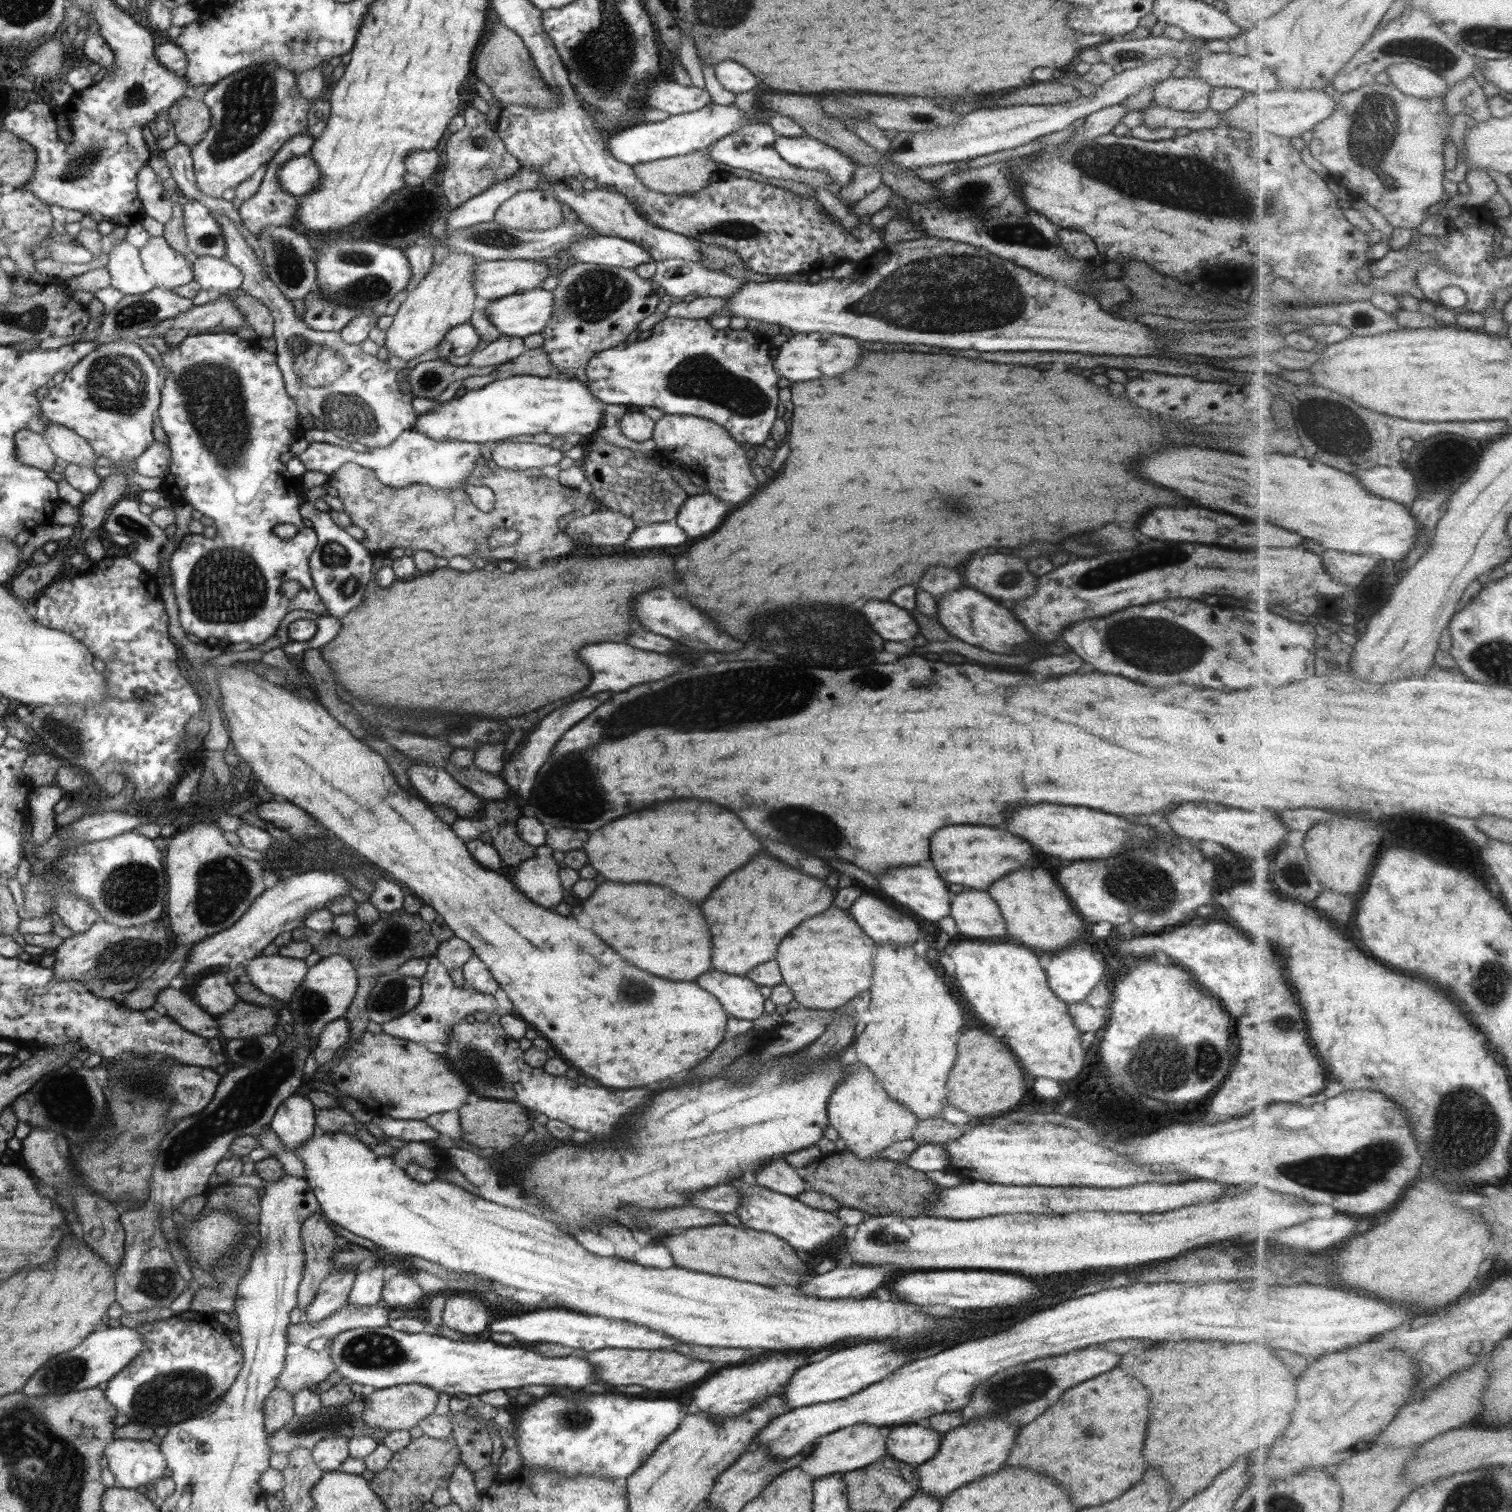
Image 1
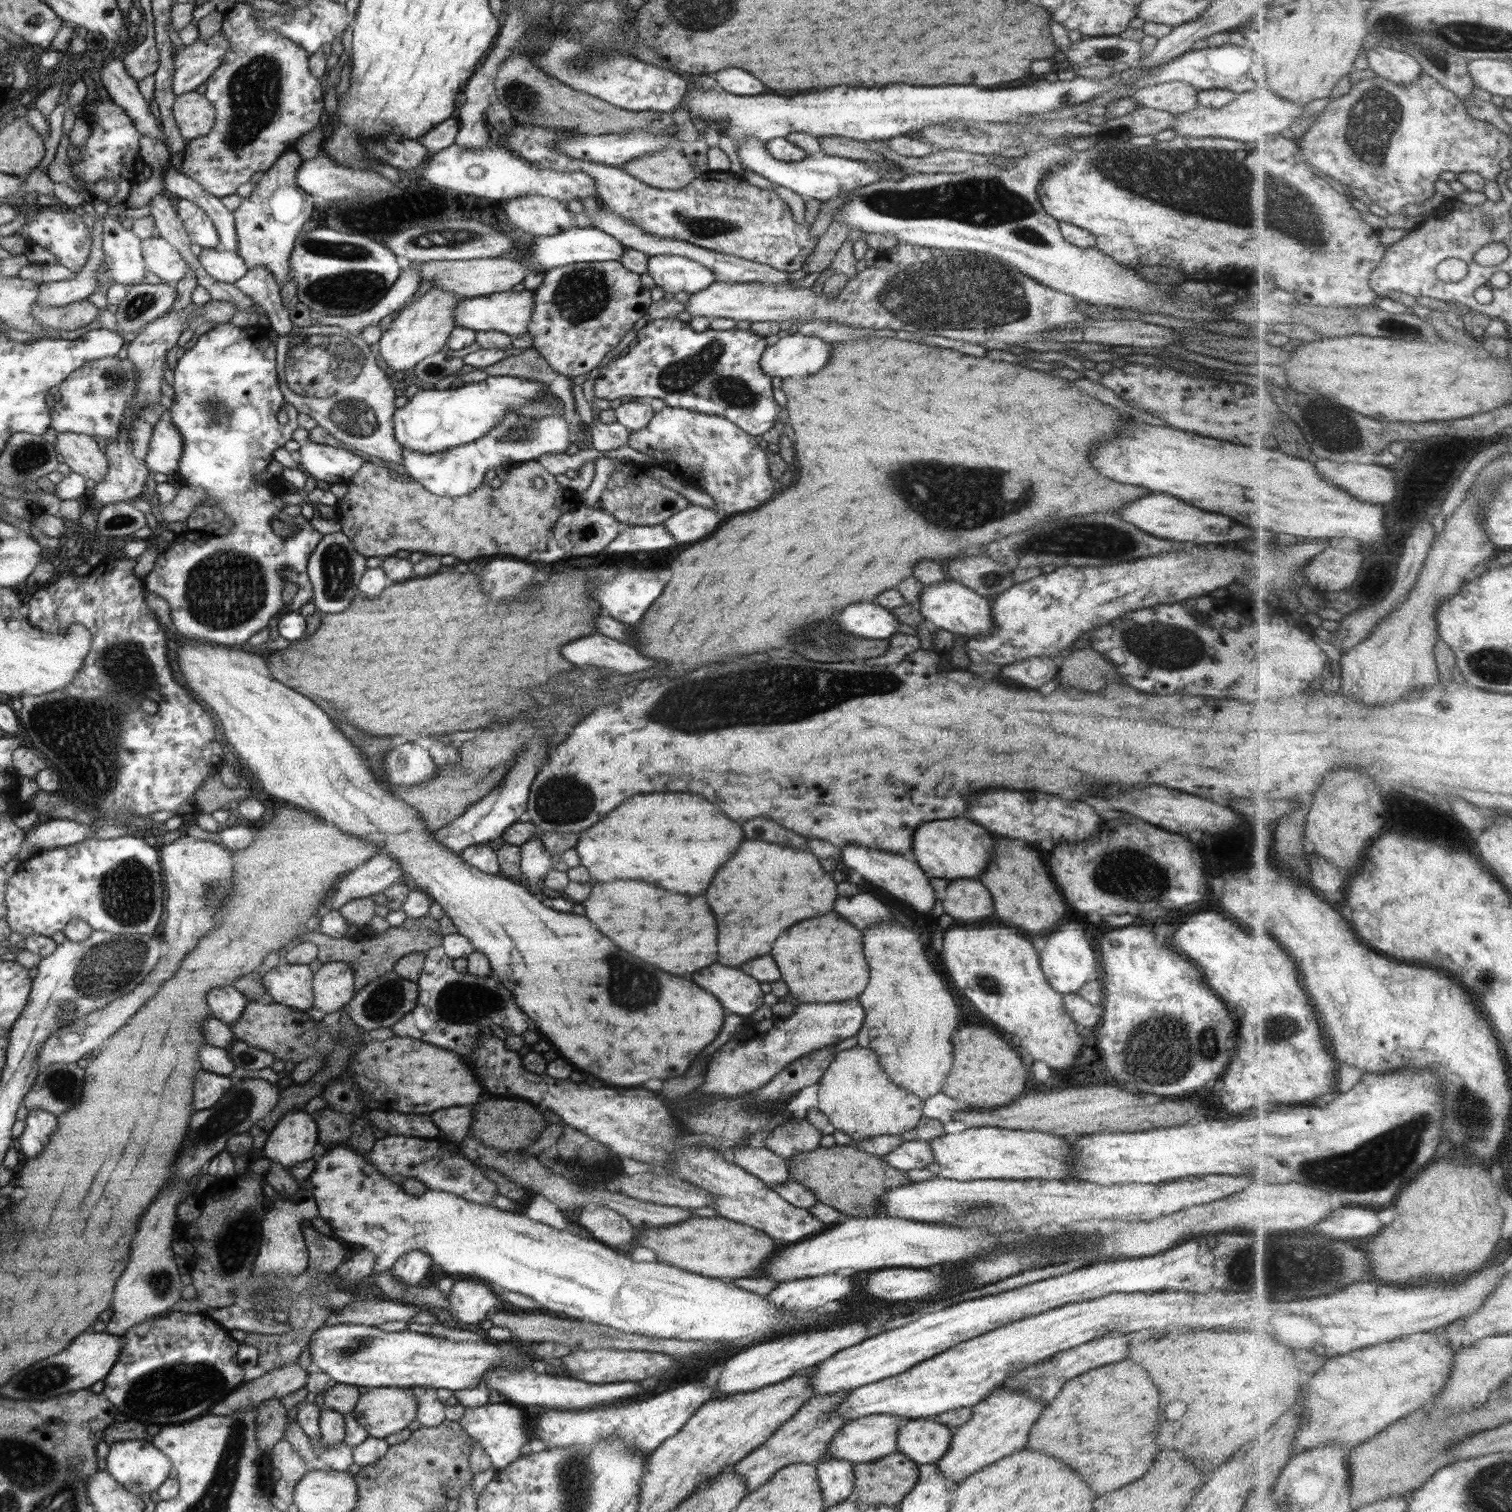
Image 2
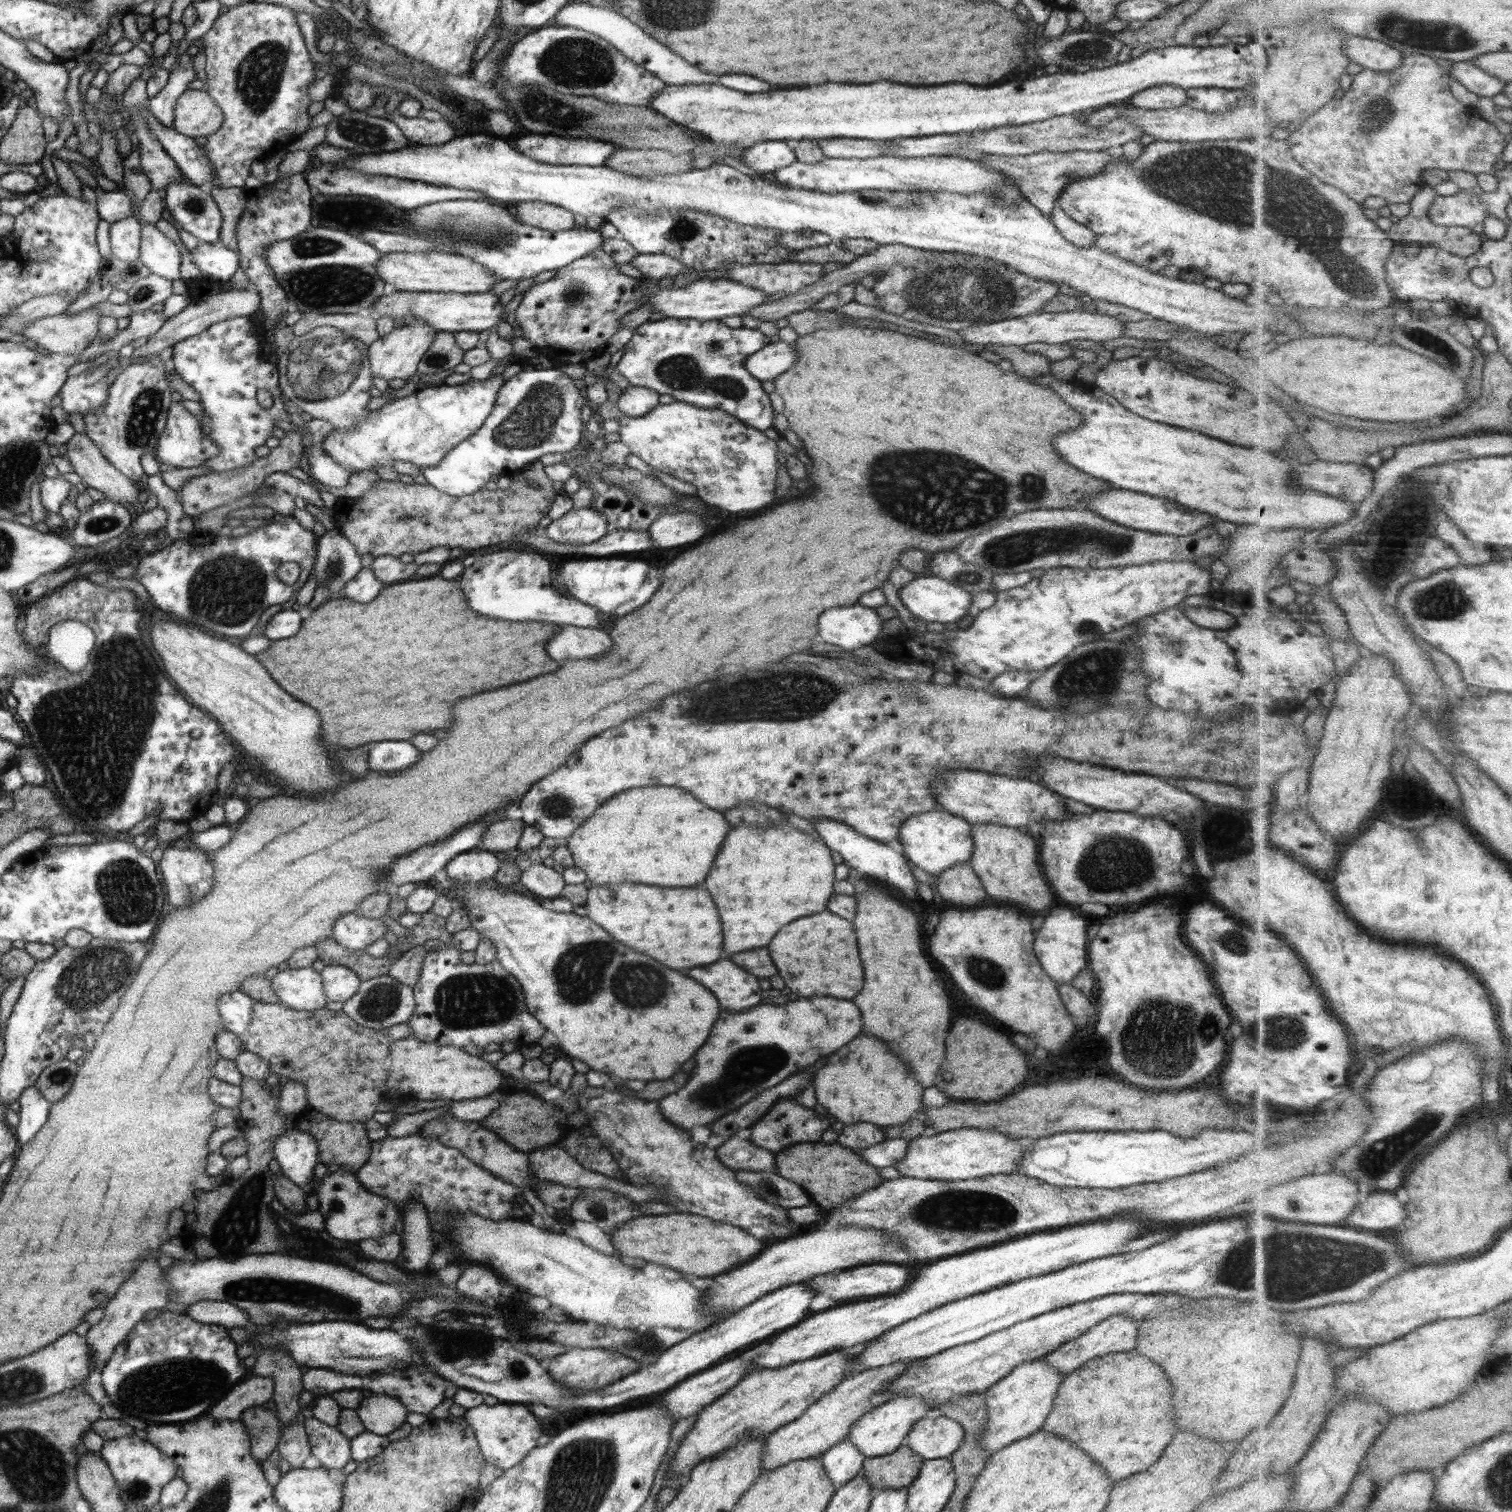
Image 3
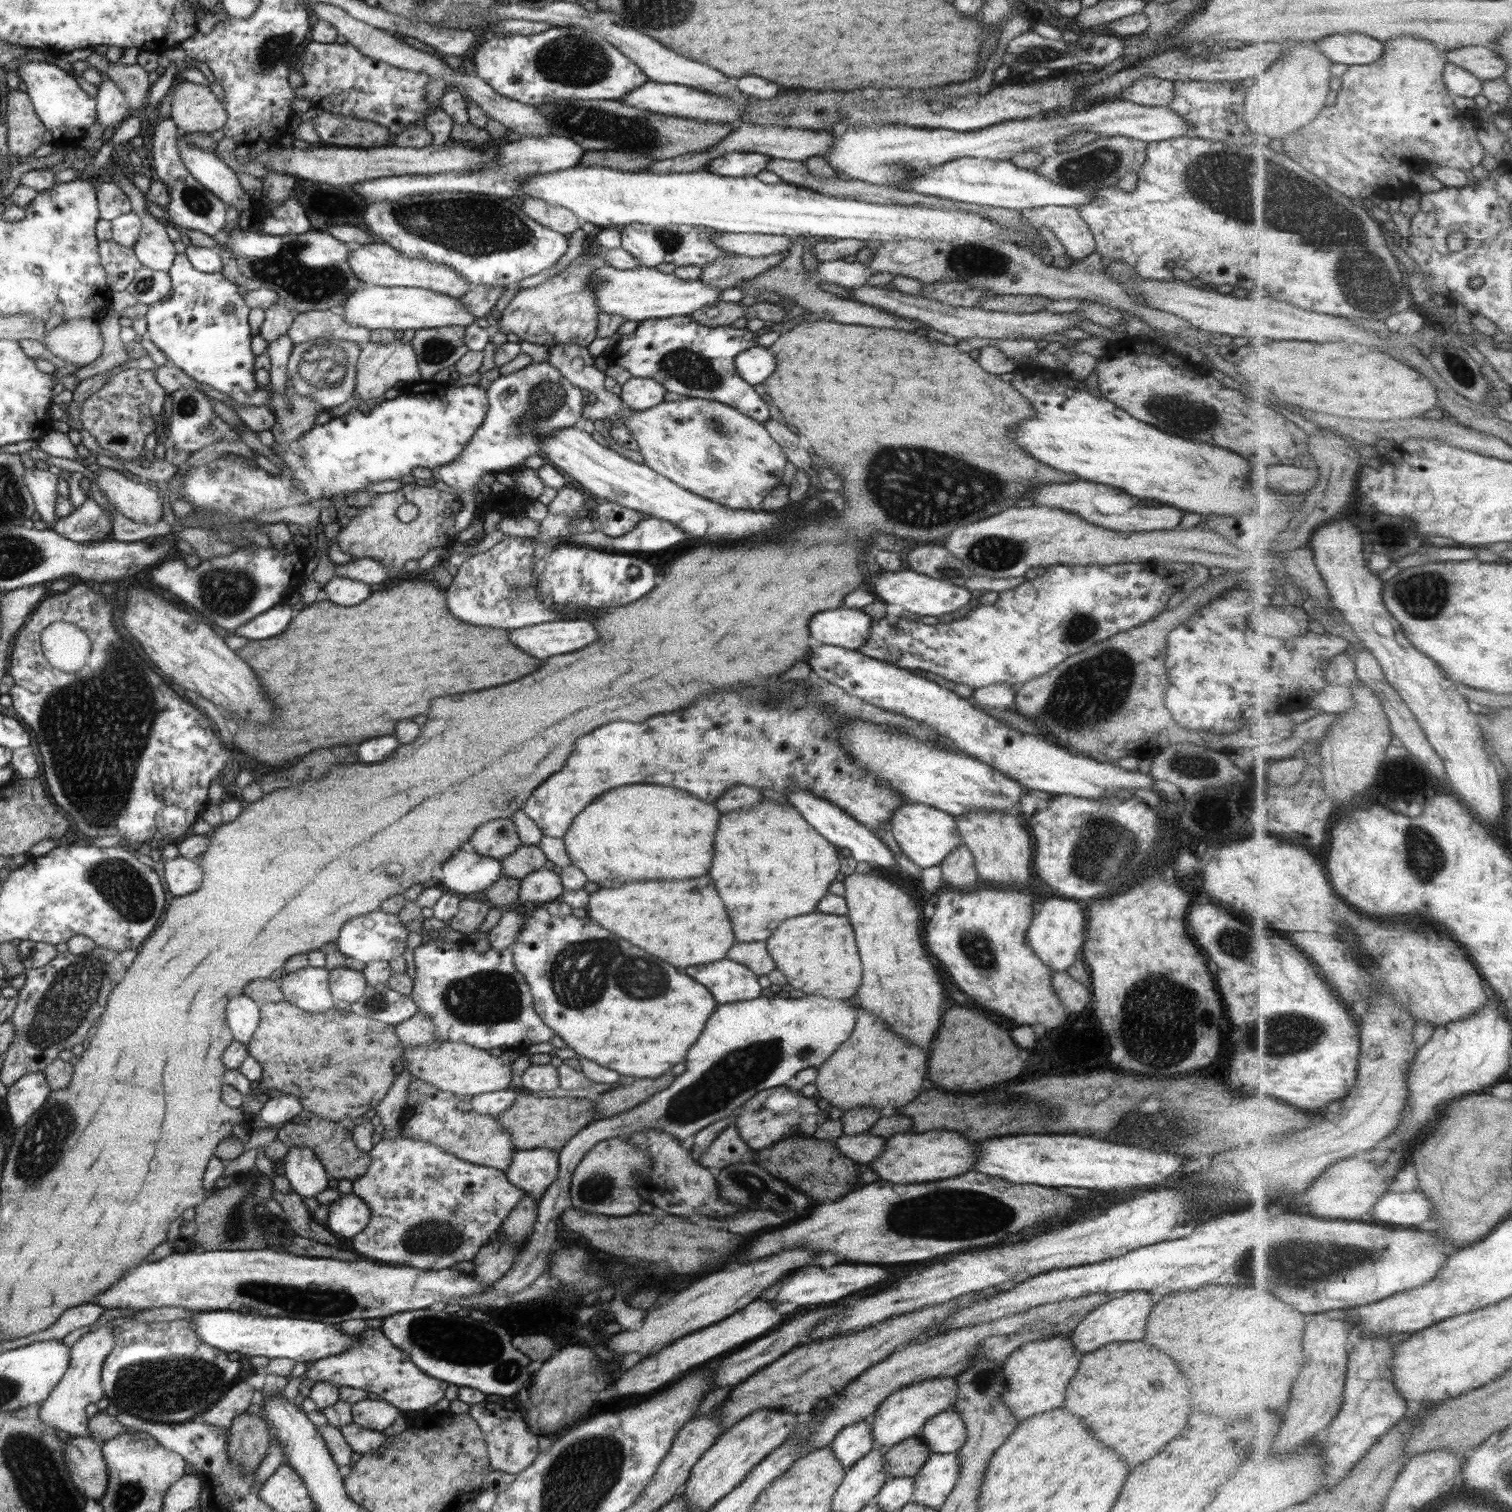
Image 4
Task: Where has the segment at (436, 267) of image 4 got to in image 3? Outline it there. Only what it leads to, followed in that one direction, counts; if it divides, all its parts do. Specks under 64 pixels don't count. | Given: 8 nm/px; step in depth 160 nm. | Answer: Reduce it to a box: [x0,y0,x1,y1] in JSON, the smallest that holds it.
[375,251,500,294]

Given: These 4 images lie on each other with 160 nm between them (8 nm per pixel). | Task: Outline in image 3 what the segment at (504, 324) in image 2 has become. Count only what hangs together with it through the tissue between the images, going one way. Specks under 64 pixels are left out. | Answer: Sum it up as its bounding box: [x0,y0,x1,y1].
[375,290,506,333]

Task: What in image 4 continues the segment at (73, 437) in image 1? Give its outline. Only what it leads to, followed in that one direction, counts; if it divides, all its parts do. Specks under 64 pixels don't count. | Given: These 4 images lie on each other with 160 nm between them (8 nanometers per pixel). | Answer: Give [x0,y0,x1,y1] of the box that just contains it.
[97,468,164,524]

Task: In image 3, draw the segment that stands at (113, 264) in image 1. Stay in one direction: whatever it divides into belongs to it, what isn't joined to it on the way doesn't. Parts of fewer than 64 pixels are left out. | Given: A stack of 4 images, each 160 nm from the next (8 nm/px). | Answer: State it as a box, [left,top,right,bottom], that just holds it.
[111,215,141,261]

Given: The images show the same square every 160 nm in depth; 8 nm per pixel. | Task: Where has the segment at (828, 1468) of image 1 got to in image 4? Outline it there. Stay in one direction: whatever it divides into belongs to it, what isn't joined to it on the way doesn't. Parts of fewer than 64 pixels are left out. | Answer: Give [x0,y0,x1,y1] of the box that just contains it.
[869,1377,958,1449]

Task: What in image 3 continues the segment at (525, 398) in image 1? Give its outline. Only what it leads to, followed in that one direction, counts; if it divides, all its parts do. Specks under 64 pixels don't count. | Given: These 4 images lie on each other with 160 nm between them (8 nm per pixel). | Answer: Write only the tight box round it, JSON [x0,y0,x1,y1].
[320,376,506,473]

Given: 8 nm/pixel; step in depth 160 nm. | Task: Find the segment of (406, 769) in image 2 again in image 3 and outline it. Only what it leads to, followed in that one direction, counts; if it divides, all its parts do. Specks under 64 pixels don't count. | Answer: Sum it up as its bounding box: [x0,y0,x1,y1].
[368,742,420,772]

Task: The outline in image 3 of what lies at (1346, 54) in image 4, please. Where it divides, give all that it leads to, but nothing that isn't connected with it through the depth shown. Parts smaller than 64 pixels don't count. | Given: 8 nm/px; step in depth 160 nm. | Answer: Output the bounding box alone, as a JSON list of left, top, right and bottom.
[1345,35,1405,71]

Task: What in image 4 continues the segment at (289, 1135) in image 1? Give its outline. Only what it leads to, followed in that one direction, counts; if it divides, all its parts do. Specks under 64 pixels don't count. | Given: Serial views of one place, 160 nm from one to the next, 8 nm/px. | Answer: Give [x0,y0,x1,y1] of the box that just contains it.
[282,1146,331,1198]

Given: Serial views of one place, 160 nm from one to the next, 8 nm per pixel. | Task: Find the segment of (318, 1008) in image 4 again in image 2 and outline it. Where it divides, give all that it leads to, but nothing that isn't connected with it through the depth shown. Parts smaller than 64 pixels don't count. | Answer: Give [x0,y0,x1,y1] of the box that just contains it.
[262,964,314,1012]

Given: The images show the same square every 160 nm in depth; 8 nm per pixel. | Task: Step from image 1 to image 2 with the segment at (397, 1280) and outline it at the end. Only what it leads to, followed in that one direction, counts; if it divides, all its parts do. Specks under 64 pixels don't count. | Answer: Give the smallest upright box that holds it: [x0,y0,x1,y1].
[391,1251,433,1286]

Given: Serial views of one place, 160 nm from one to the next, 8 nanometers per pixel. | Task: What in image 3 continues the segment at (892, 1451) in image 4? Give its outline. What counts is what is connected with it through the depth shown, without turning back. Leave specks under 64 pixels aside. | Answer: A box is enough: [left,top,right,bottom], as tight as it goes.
[862,1445,925,1489]

